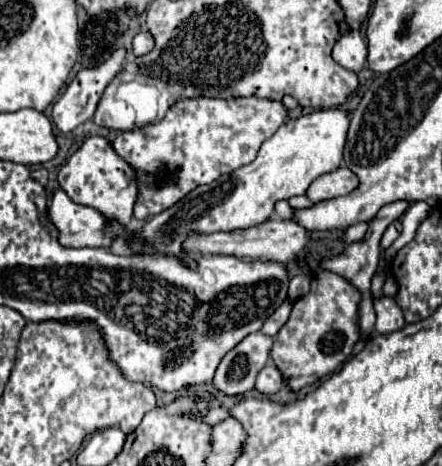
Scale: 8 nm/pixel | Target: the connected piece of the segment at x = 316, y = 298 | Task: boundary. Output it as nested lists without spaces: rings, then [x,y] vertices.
[[[321,270],[311,278],[309,294],[295,300],[291,316],[277,332],[271,348],[271,360],[285,374],[291,390],[301,390],[307,384],[319,382],[351,356],[361,338],[357,314],[359,300],[361,292],[335,272]]]

